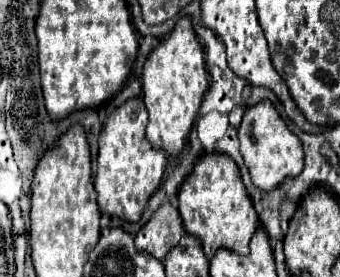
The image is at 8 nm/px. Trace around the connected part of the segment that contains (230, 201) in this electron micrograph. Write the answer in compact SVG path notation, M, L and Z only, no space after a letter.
M219 151L201 155L195 161L193 171L181 183L177 201L185 231L201 241L207 257L213 257L213 253L221 247L231 249L239 255L247 253L249 239L257 229L259 217L243 187L239 167L229 155L223 155Z

